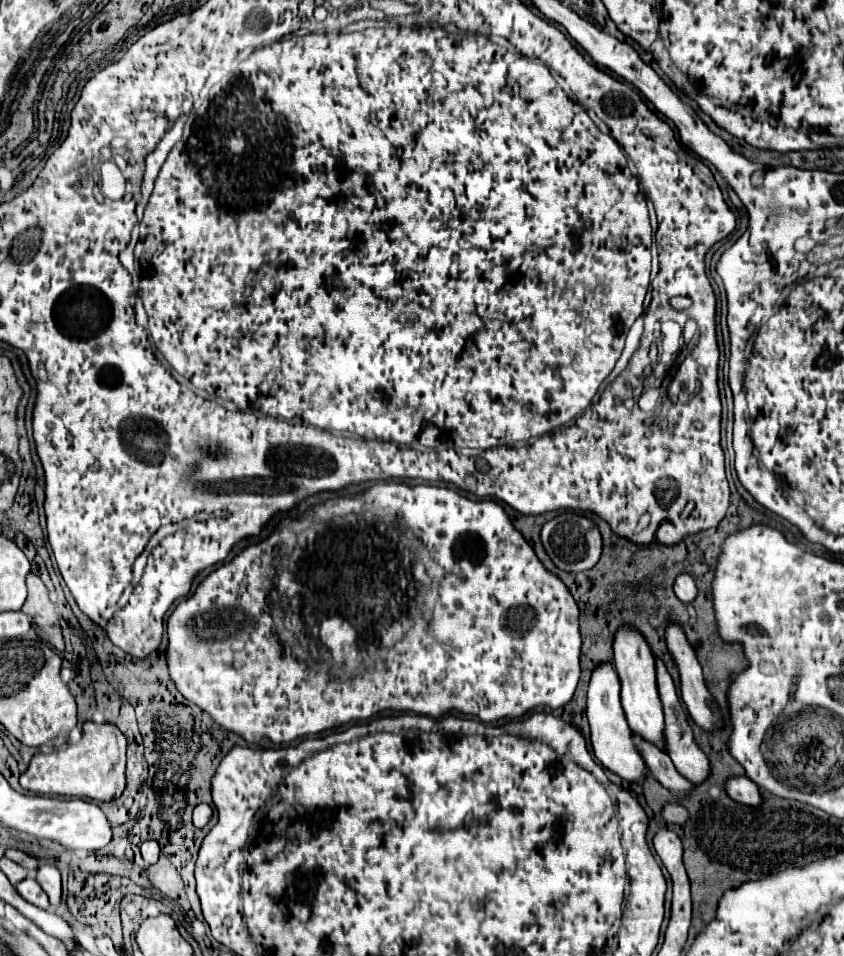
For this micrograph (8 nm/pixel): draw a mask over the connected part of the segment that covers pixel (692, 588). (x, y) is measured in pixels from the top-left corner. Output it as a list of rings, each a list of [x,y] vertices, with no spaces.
[[[678,573],[676,575],[676,581],[674,581],[674,593],[680,601],[684,603],[692,603],[694,597],[696,597],[696,585],[694,585],[694,579],[692,575],[688,573]]]

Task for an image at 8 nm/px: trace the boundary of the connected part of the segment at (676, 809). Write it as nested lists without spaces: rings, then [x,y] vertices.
[[[666,803],[666,805],[662,807],[660,815],[662,815],[668,823],[684,823],[684,821],[688,821],[688,811],[686,811],[682,805],[678,805],[678,803]]]

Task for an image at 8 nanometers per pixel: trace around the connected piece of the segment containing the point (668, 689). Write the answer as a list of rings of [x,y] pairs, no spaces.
[[[656,657],[656,681],[658,681],[658,693],[660,693],[660,701],[662,701],[662,709],[664,709],[664,749],[666,749],[668,757],[672,759],[674,767],[680,771],[682,777],[686,777],[692,783],[700,783],[708,777],[710,765],[708,765],[706,755],[694,743],[694,735],[692,735],[690,725],[686,723],[686,715],[684,715],[682,703],[678,699],[674,681],[672,681],[670,673],[666,671],[666,665],[658,657]]]

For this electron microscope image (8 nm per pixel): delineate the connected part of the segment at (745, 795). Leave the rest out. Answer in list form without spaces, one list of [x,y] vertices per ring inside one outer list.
[[[730,777],[724,783],[724,791],[738,803],[744,805],[760,805],[760,791],[748,777]]]

